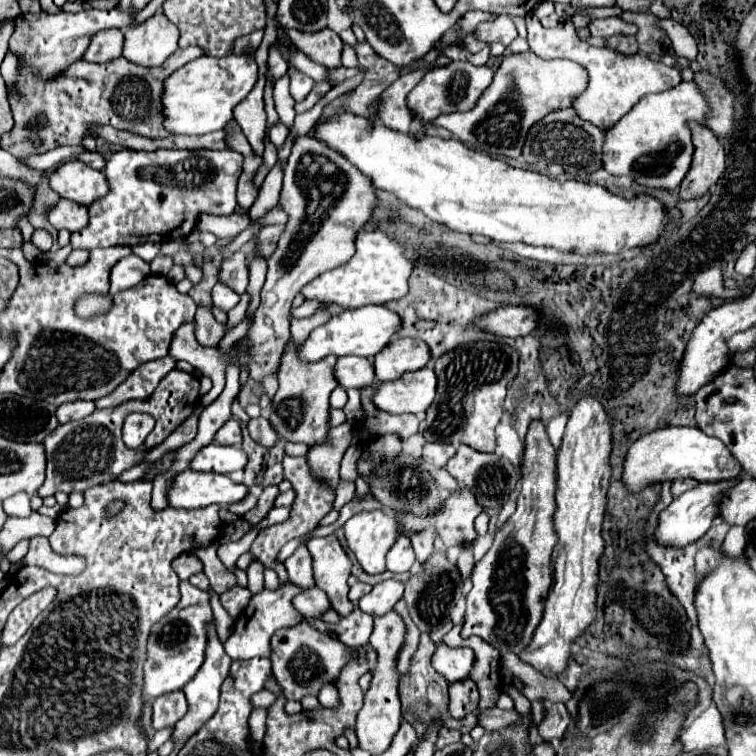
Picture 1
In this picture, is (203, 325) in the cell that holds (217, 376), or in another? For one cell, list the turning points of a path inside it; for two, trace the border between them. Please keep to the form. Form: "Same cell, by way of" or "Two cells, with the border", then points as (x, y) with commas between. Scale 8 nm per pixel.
Two cells, with the border (193, 323), (196, 340), (202, 346), (208, 348), (218, 347)

